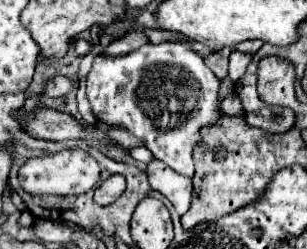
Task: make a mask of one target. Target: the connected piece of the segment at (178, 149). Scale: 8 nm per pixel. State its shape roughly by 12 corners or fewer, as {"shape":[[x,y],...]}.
{"shape":[[188,43],[96,55],[86,93],[194,177],[220,79]]}

